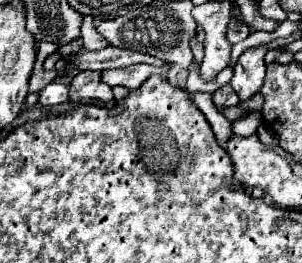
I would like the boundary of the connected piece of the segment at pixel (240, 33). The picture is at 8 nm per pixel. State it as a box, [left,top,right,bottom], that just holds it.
[226,17,250,45]

